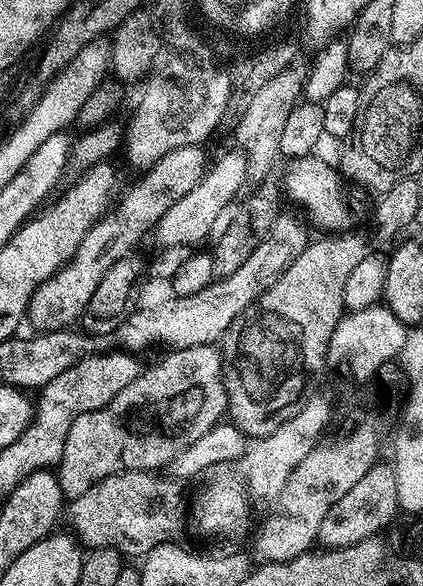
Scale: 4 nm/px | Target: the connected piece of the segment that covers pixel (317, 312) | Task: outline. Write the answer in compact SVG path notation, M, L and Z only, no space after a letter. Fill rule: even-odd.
M353 231L339 236L324 236L322 240L307 243L300 257L286 268L269 288L267 300L280 307L283 313L296 318L306 328L306 340L318 340L318 344L310 344L310 348L331 348L332 334L346 312L344 304L344 283L348 282L352 270L365 258L379 253L378 234L369 231ZM362 240L370 240L370 248L362 244Z

